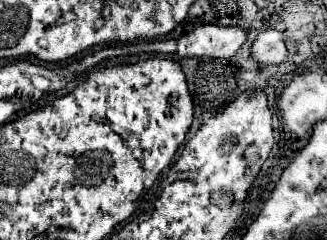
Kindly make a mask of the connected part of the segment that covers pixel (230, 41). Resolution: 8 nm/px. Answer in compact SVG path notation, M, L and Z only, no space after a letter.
M201 25L191 33L175 41L145 43L139 51L145 53L171 53L179 59L183 57L209 57L209 59L229 59L245 43L247 35L239 27L217 27Z

